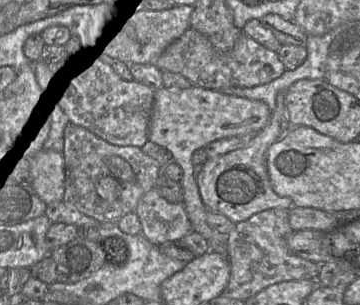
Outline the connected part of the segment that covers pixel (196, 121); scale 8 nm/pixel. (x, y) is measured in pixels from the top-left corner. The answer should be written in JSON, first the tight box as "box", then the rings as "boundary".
{"box":[148,86,272,257],"boundary":[[[198,86],[188,89],[163,87],[154,92],[148,141],[169,150],[175,162],[182,168],[184,176],[180,184],[184,189],[183,204],[193,231],[207,240],[210,252],[228,257],[228,234],[219,232],[207,222],[208,209],[200,196],[192,156],[196,150],[205,148],[215,140],[260,132],[269,122],[272,111],[262,101],[227,95]]]}

